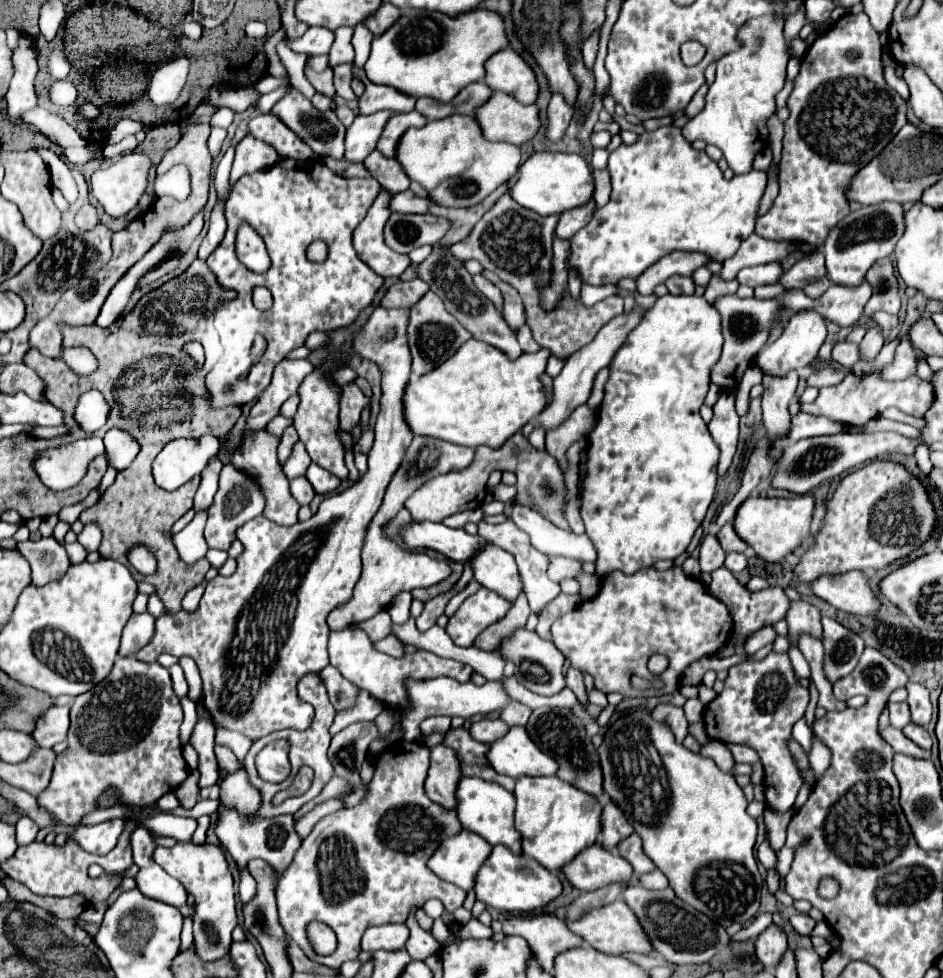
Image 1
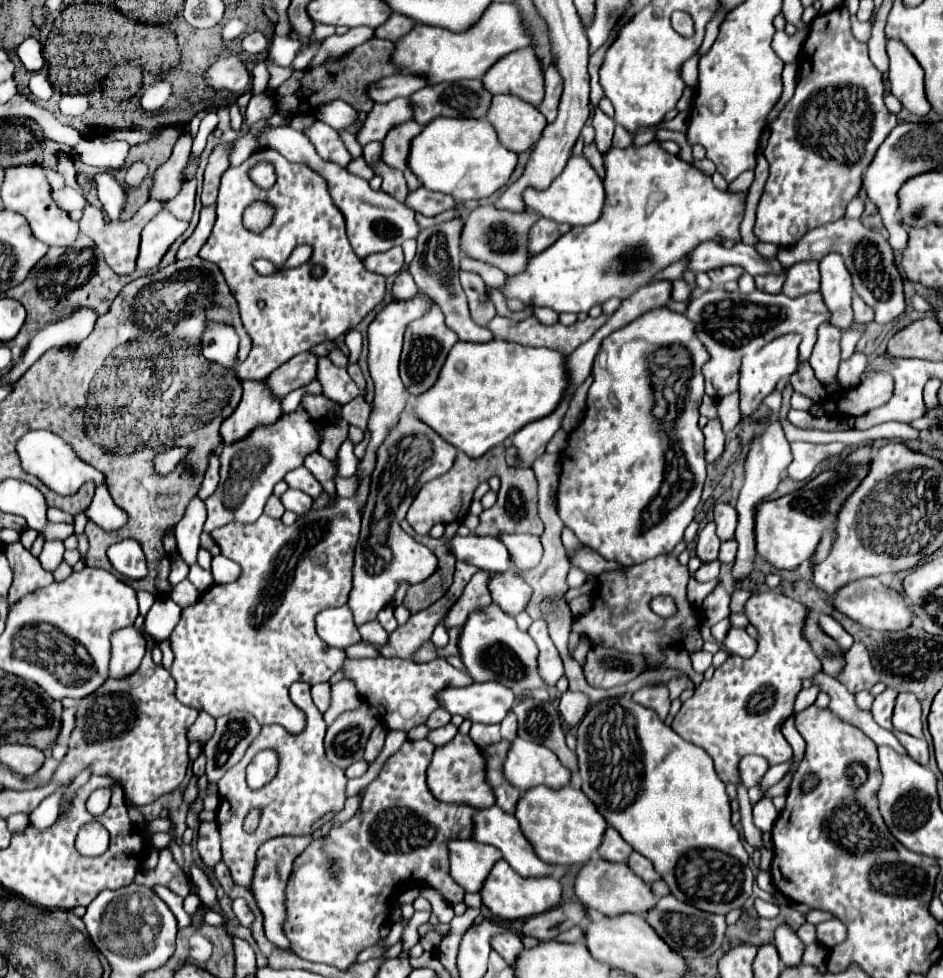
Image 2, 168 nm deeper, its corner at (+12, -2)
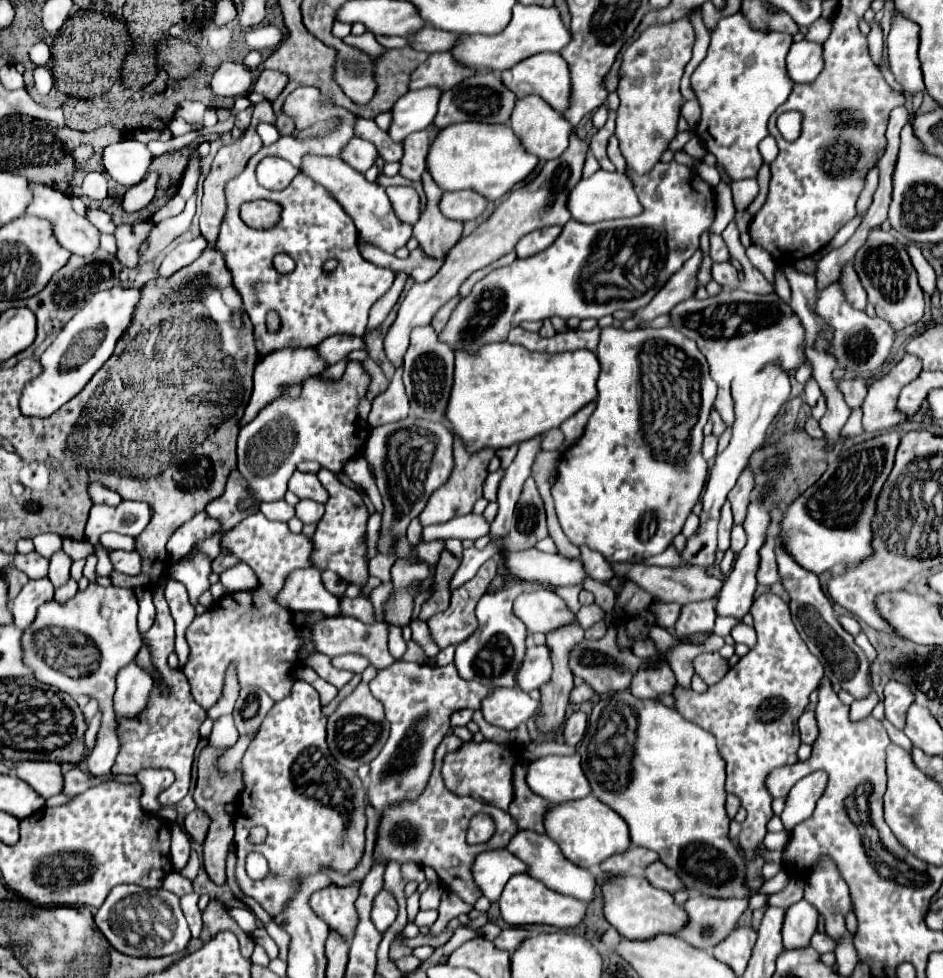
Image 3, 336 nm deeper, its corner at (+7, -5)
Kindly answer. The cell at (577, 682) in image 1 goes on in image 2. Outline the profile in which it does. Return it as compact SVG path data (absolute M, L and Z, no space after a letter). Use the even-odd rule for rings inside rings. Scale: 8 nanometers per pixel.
M568 690L568 692L562 694L562 700L560 700L558 708L560 708L560 714L562 714L568 728L574 728L574 726L580 724L580 720L584 718L584 714L588 710L588 704L590 704L588 698L580 692L570 692Z

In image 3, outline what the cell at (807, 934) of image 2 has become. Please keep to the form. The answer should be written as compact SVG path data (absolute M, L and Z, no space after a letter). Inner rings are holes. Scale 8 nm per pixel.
M815 933L813 939L811 939L811 947L817 951L817 953L829 953L835 949L835 943L833 939L829 939L825 933Z

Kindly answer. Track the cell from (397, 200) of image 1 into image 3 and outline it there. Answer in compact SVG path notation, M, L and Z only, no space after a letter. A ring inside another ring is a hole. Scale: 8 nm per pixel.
M453 191L443 193L439 201L439 211L453 221L469 221L477 219L487 207L487 201L481 195L475 195L475 191Z

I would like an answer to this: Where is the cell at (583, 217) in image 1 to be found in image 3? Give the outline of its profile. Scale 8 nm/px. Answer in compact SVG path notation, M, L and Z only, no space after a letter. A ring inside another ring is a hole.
M543 227L543 229L537 229L537 231L525 235L515 247L517 257L529 257L529 255L545 251L547 247L553 245L553 241L557 239L559 233L561 233L561 227Z

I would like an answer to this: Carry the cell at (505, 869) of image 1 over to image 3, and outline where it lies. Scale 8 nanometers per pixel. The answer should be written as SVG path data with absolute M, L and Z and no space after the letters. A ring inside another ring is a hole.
M527 873L513 875L501 897L499 897L499 909L501 917L505 923L521 927L521 925L533 925L533 923L545 923L545 925L555 925L555 927L575 927L581 923L585 915L585 903L579 899L573 899L569 895L561 895L553 889L547 889L543 883L537 883L533 877Z

